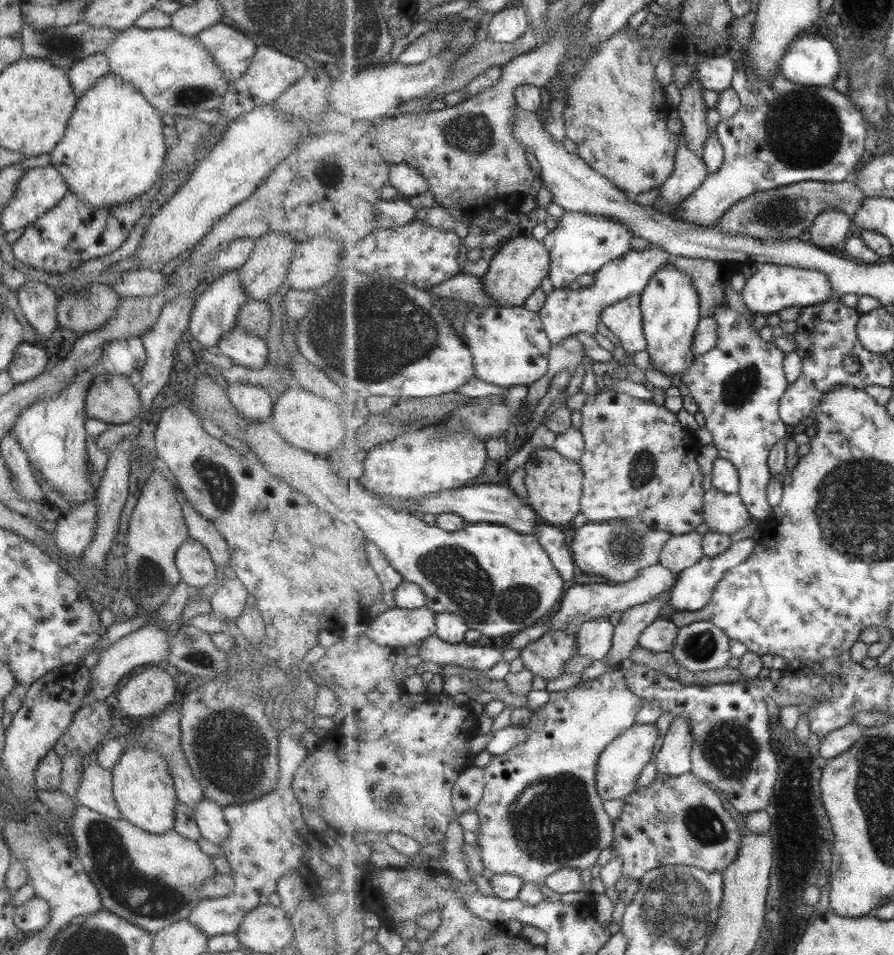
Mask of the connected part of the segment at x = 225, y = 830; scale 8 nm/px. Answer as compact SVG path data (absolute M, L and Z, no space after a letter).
M204 798L195 803L193 820L198 826L200 836L213 844L221 845L229 835L230 828L225 822L222 808L213 800Z

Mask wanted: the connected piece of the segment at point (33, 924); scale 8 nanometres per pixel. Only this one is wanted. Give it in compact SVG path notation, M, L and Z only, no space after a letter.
M35 895L14 907L13 925L23 933L41 930L47 921L49 921L49 905L47 901Z

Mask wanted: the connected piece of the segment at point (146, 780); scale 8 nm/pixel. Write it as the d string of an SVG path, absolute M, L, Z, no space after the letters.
M145 744L125 747L110 773L112 795L122 819L149 834L160 835L173 828L177 796L167 762L161 754L145 748Z

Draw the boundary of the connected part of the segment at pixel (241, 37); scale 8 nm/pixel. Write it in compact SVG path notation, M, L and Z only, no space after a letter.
M224 20L201 30L195 37L197 43L214 59L227 82L245 73L257 48L249 36Z

